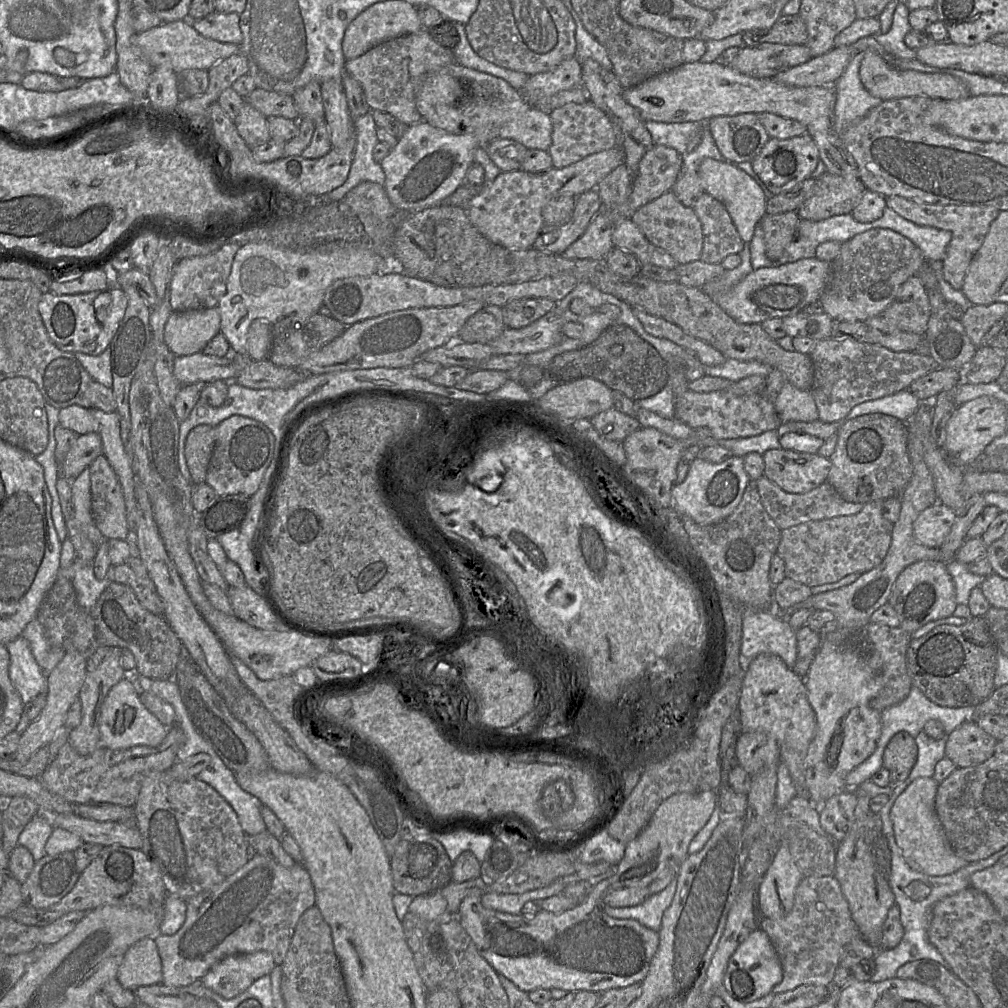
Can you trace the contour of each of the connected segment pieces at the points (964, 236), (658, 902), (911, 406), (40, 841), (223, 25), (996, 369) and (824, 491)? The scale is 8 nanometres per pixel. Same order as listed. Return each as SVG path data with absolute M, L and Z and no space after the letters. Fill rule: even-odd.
M901 196L886 197L887 207L903 218L920 226L947 230L952 233L946 255L942 261L943 276L953 288L961 289L972 259L980 249L989 231L991 223L1000 211L990 206L978 205L935 205L914 201Z
M678 875L662 891L650 895L639 905L632 907L610 907L604 905L603 910L612 918L636 920L643 926L659 932L663 914L674 898L677 879Z
M903 390L855 406L848 414L847 420L868 414L880 413L907 423L913 417L920 403L933 410L935 399L936 397L920 402L910 390Z
M40 809L20 833L18 844L26 847L36 862L47 855L45 844L52 831L52 825L43 816L43 810Z
M214 12L208 16L190 20L192 27L202 36L222 43L240 46L243 35L240 30L240 15L237 13Z
M989 344L978 347L964 371L964 381L970 384L996 382L1006 363L1006 356Z
M764 475L756 480L756 485L763 507L781 530L804 522L853 515L860 512L864 505L845 501L828 481L802 494L788 493L772 483Z

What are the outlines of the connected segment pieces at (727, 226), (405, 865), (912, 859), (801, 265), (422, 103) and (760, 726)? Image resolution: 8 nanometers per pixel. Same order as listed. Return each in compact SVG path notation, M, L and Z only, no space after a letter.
M705 192L692 209L702 225L701 261L720 264L727 256L739 254L743 250L744 241L720 201Z
M434 837L400 840L390 858L395 893L418 897L438 891L452 882L453 862L443 845Z
M933 777L915 779L900 794L891 809L895 840L906 862L913 870L929 876L954 873L970 864L952 850L936 814L935 800L938 785Z
M817 257L777 267L760 268L729 290L715 294L712 299L736 322L761 324L770 318L795 315L807 305L818 301L826 288L830 273L831 263L821 261Z
M457 63L428 74L416 91L415 102L423 120L452 134L471 134L477 138L479 145L487 145L497 138L507 138L528 149L548 151L552 143L552 121L548 111L531 105L520 91L505 80Z
M761 653L746 664L738 707L741 711L741 731L765 732L773 736L779 747L780 760L787 766L796 787L796 795L809 799L806 789L806 756L808 747L815 736L816 717L808 700L803 678L789 668L779 656Z

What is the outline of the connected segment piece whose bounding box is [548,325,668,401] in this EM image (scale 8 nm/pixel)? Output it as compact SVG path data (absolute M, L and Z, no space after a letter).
M625 325L610 326L594 342L556 356L548 365L548 373L563 382L593 378L633 401L649 398L668 384L666 362L658 351Z

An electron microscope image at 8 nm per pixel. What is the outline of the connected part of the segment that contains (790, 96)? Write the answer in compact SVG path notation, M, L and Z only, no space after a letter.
M717 61L711 63L684 62L679 67L660 73L640 84L625 88L624 99L636 108L644 121L665 123L700 122L717 116L769 112L799 121L806 126L815 141L820 160L829 173L844 177L859 177L854 157L844 146L834 129L836 90L828 86L790 87L772 77L747 76L733 67Z

